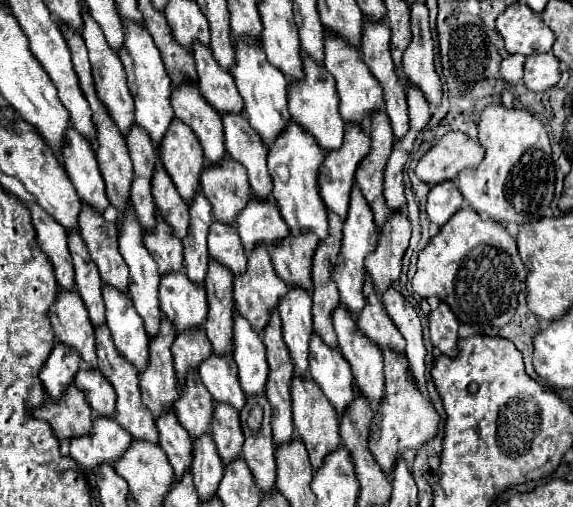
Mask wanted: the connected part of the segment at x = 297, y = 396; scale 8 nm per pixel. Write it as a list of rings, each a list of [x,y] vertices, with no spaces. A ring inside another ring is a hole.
[[[296,375],[292,379],[292,413],[294,413],[294,427],[298,429],[298,437],[308,449],[314,471],[318,471],[322,467],[324,459],[340,447],[338,415],[314,381],[310,381],[308,377],[296,377]]]

